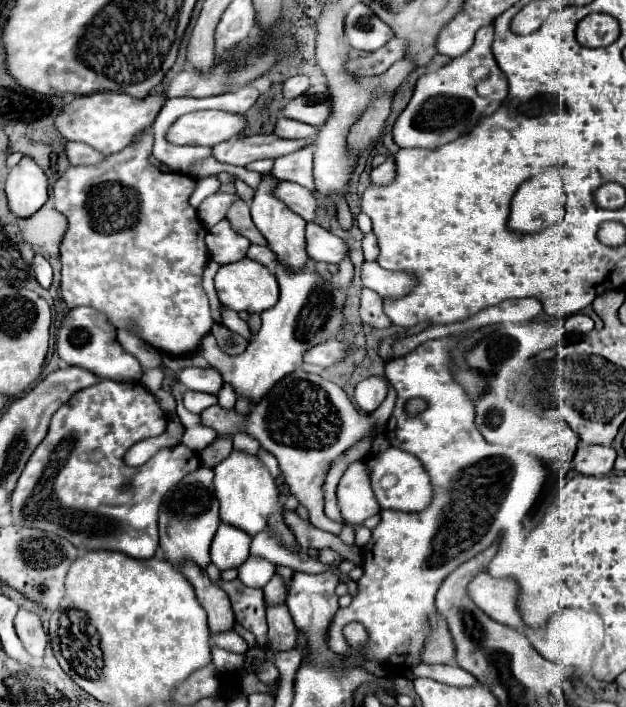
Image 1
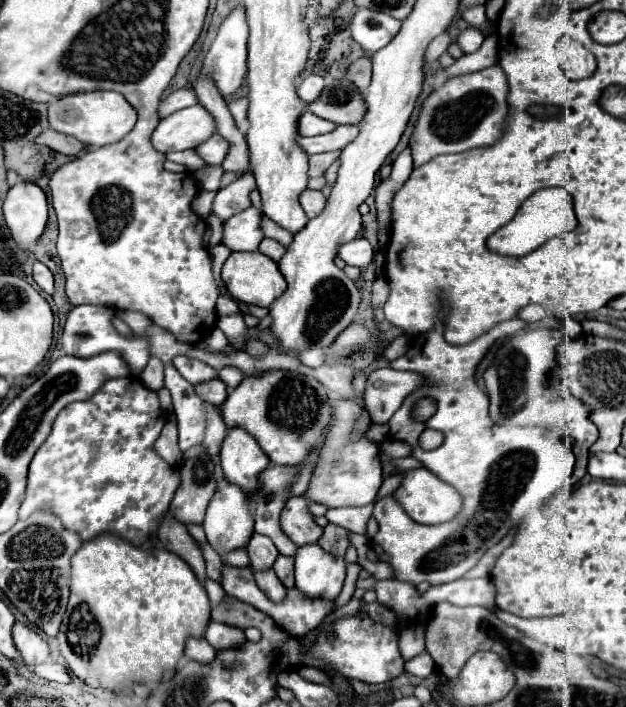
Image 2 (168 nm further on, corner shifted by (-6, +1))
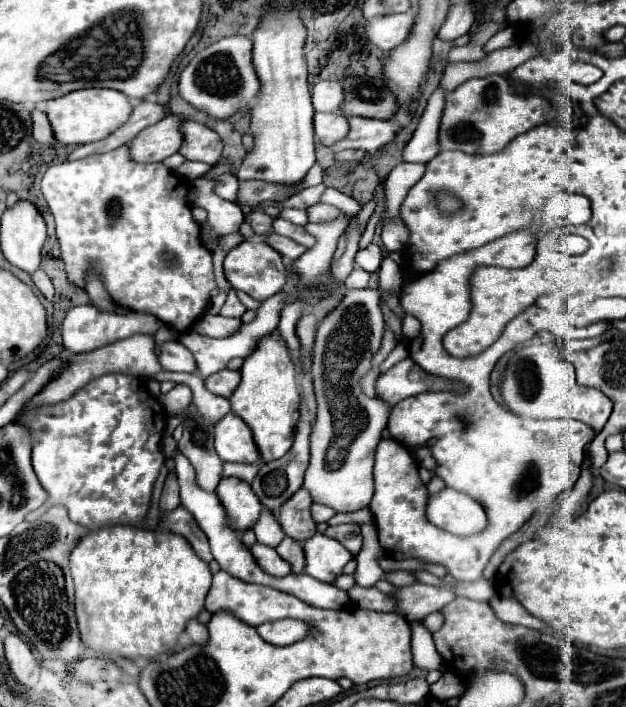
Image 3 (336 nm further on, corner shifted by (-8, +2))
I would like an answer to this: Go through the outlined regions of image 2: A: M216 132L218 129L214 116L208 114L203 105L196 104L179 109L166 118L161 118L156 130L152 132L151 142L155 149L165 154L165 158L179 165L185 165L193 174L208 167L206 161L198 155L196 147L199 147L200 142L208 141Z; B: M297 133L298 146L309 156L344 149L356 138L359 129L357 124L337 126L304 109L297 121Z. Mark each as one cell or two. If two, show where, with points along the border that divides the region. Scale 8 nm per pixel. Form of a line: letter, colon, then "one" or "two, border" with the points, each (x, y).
A: two, border (195, 148), (170, 151), (165, 154)
B: two, border (337, 126), (321, 134), (299, 136)

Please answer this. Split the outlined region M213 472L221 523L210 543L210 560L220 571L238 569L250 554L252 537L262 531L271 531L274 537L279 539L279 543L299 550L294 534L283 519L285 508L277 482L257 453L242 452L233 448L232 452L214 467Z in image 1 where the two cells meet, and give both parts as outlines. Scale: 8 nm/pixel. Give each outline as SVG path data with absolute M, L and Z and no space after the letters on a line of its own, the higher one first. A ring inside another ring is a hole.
M233 448L232 452L214 467L213 472L213 485L216 498L219 500L221 522L237 526L251 537L262 531L271 531L274 537L279 539L279 543L299 550L294 534L290 532L283 519L285 508L279 495L277 482L257 453L242 452Z
M221 522L210 543L211 562L220 571L238 569L250 554L251 540L252 537L244 530Z

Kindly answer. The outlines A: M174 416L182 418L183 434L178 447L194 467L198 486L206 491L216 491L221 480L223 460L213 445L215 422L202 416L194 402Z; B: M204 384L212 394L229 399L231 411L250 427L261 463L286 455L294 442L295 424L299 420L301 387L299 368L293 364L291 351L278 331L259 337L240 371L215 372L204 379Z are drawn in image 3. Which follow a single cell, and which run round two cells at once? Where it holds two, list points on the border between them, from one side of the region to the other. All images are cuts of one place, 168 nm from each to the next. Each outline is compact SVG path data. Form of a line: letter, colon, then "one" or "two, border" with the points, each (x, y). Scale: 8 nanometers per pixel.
A: one
B: two, border (240, 371), (239, 384), (229, 398)

